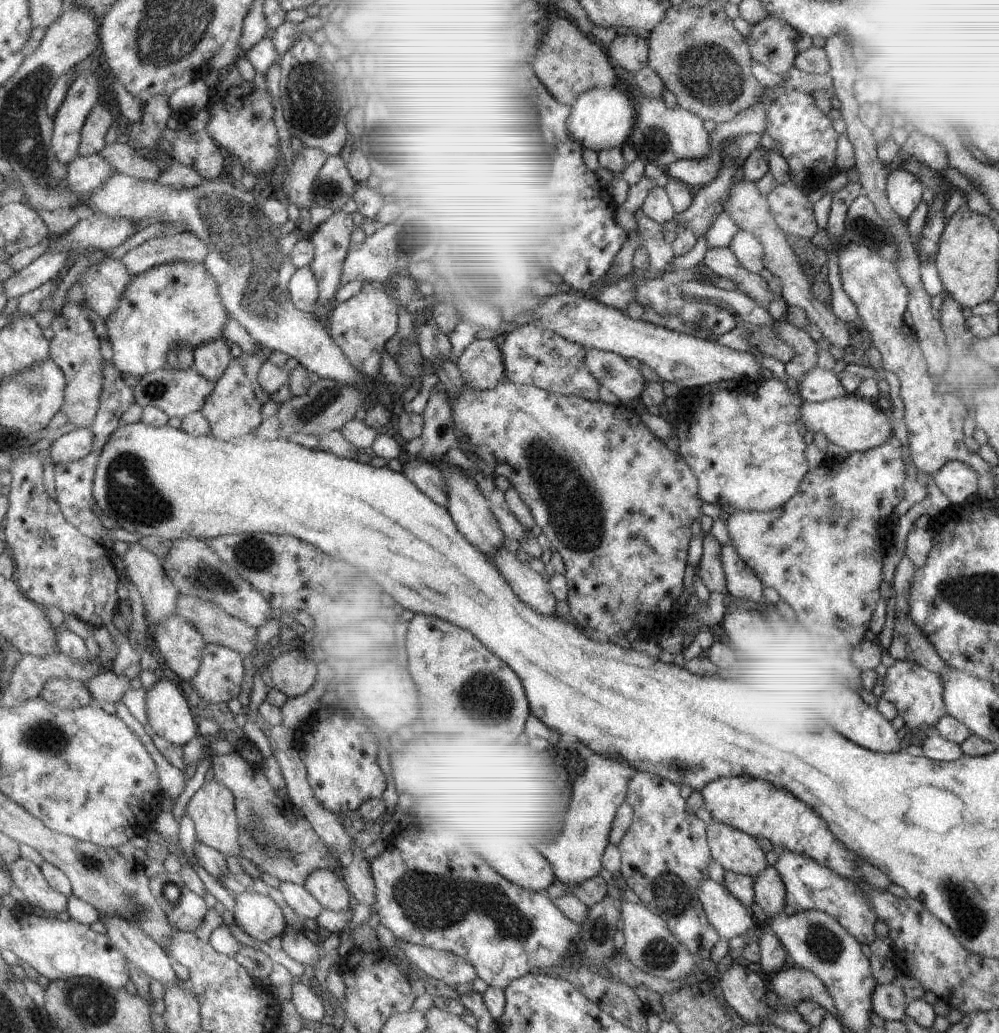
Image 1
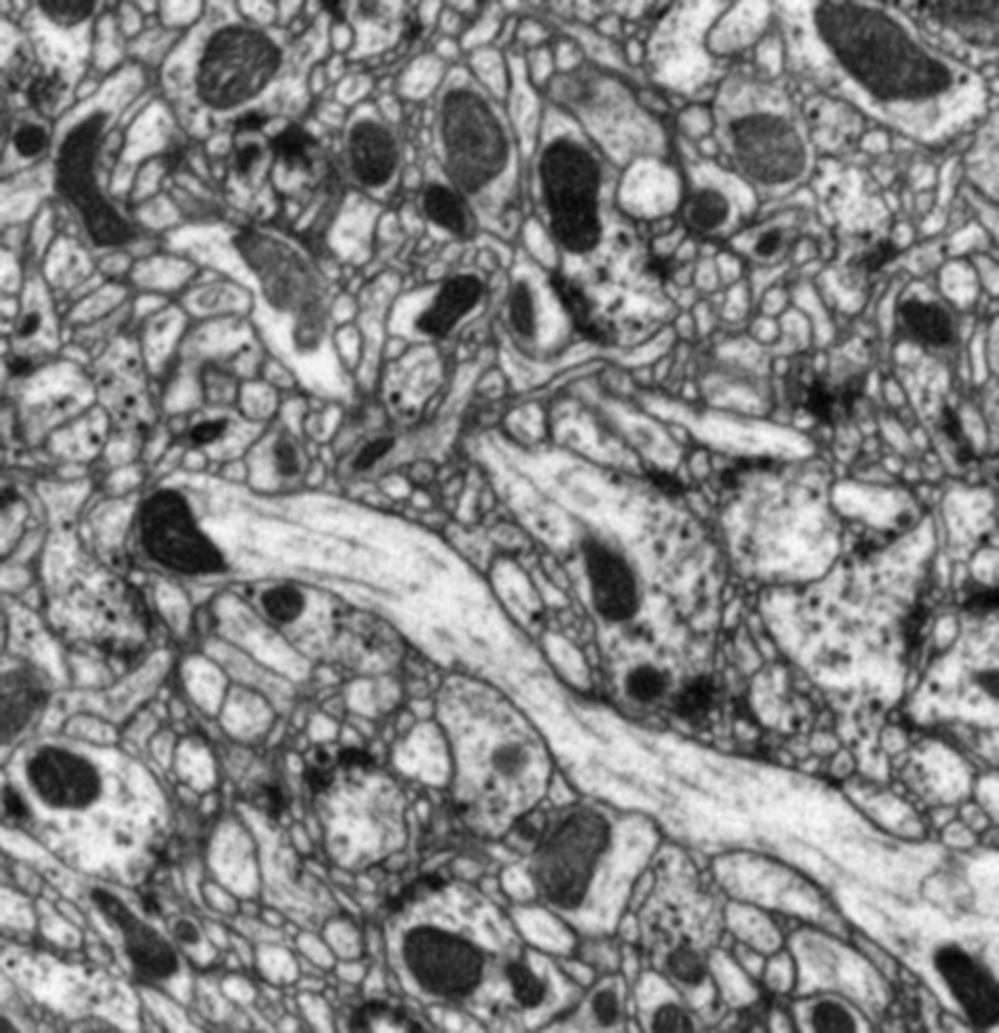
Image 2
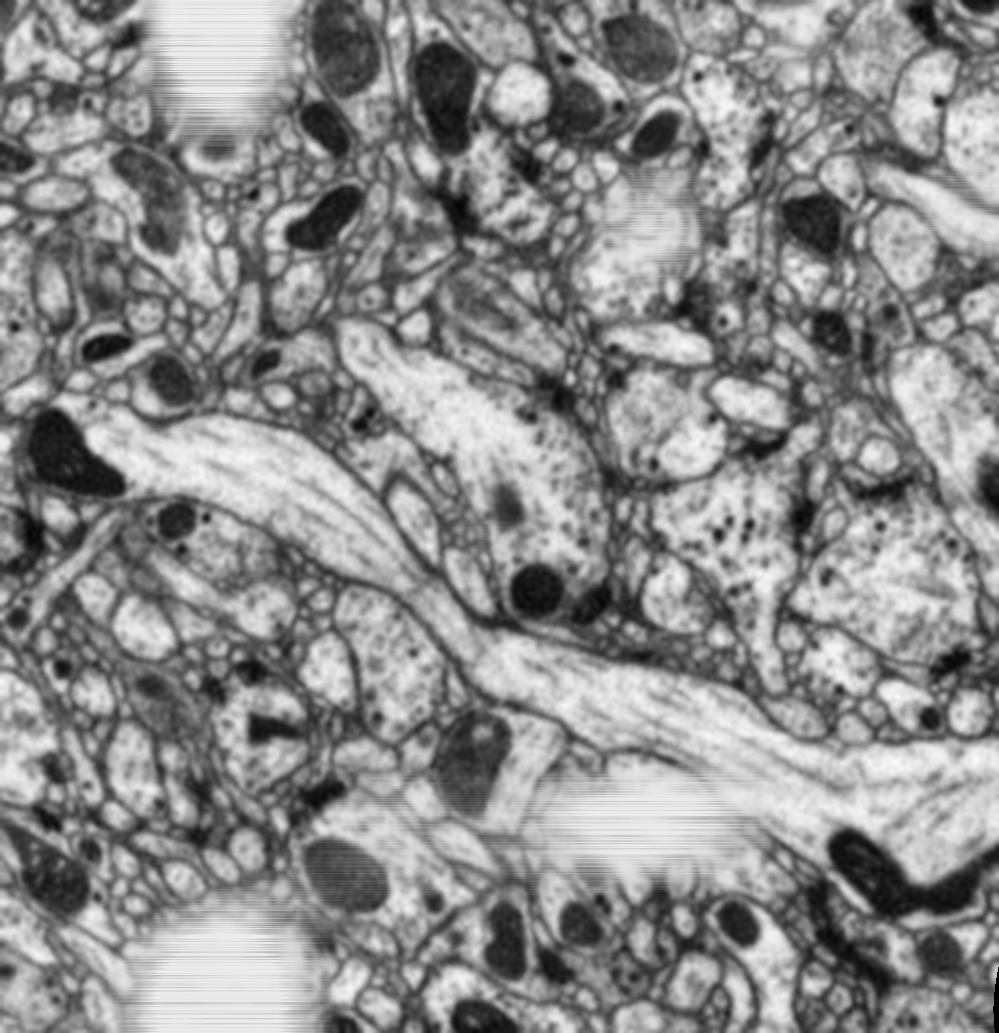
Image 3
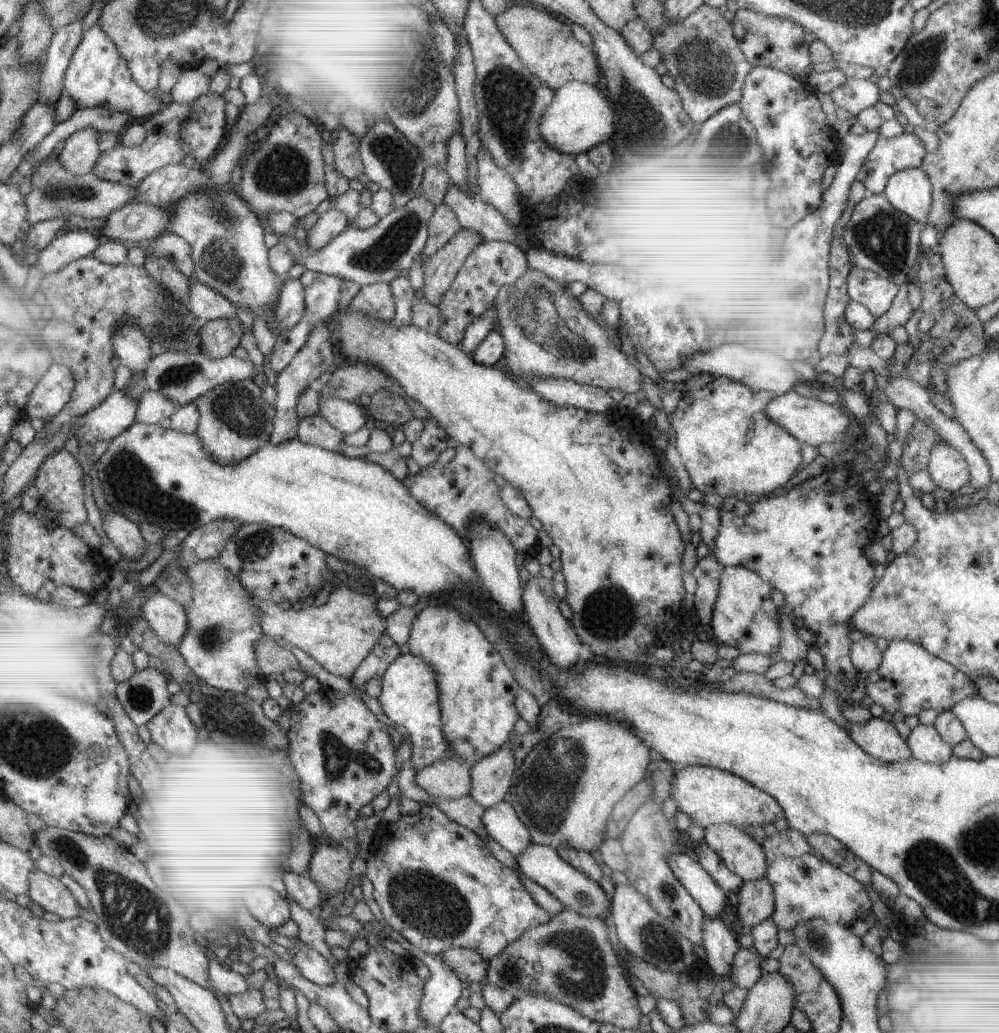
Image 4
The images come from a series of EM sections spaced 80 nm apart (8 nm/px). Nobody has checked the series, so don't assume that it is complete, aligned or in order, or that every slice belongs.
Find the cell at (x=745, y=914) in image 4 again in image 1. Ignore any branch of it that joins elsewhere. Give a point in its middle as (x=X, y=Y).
(x=769, y=892)

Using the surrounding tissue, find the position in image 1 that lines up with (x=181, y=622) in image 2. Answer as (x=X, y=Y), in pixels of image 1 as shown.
(x=148, y=577)

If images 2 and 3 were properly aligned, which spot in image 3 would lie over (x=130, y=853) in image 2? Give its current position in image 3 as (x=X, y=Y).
(x=31, y=778)

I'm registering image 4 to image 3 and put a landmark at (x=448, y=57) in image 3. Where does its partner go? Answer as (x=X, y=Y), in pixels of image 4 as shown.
(x=513, y=82)

